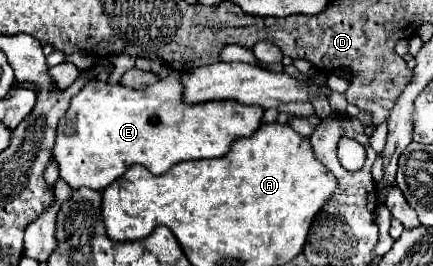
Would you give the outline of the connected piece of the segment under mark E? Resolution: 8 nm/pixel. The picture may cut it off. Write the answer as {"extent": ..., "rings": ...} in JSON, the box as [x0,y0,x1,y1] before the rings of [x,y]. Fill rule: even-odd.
{"extent":[54,69,264,191],"rings":[[[172,69],[164,79],[146,89],[128,89],[120,83],[110,85],[98,79],[84,85],[84,89],[72,97],[70,109],[58,125],[54,159],[60,165],[60,177],[72,189],[90,187],[96,191],[104,191],[112,181],[122,177],[130,165],[144,165],[154,175],[164,175],[172,165],[180,161],[226,155],[234,139],[252,135],[262,123],[264,109],[254,105],[240,105],[238,101],[208,101],[200,105],[188,105],[184,101],[182,87],[184,85],[180,85],[180,73]]]}

